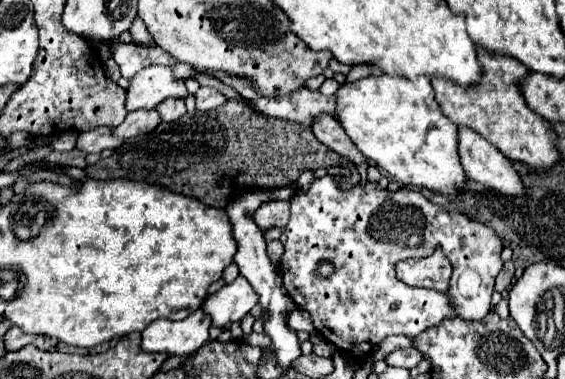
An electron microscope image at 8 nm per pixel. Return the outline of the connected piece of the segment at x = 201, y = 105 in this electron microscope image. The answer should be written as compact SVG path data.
M199 88L195 92L195 100L197 100L197 110L205 112L205 110L219 108L227 98L219 90L215 90L215 88Z

